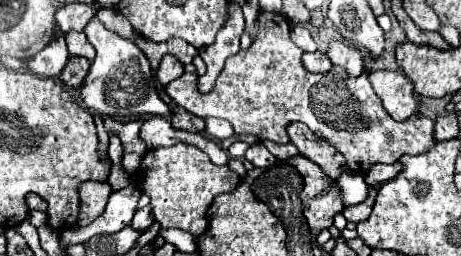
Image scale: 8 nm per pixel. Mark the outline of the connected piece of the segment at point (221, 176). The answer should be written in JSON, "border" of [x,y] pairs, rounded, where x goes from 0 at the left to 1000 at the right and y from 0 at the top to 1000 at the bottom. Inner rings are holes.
{"border":[[[399,559],[321,590],[304,637],[295,691],[299,723],[330,777],[325,793],[347,887],[386,887],[416,910],[421,926],[443,910],[451,887],[447,832],[460,777],[477,754],[512,738],[512,723],[521,715],[521,691],[508,668],[499,691],[495,645],[464,645],[434,582]]]}

